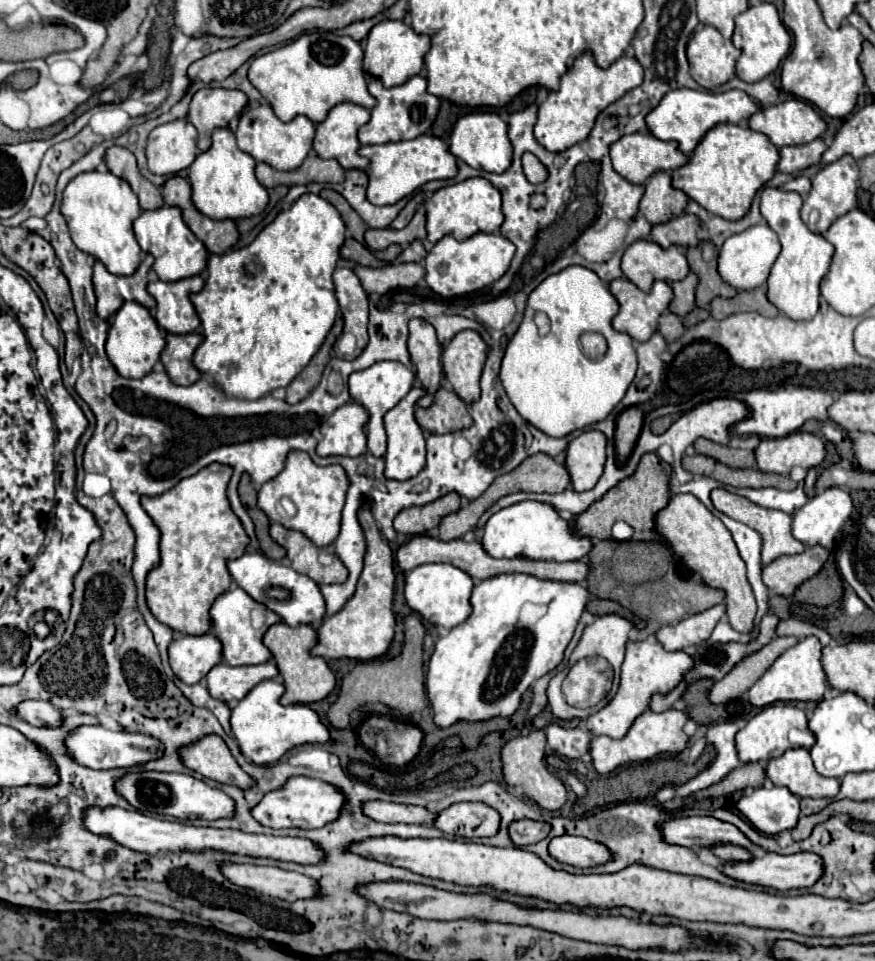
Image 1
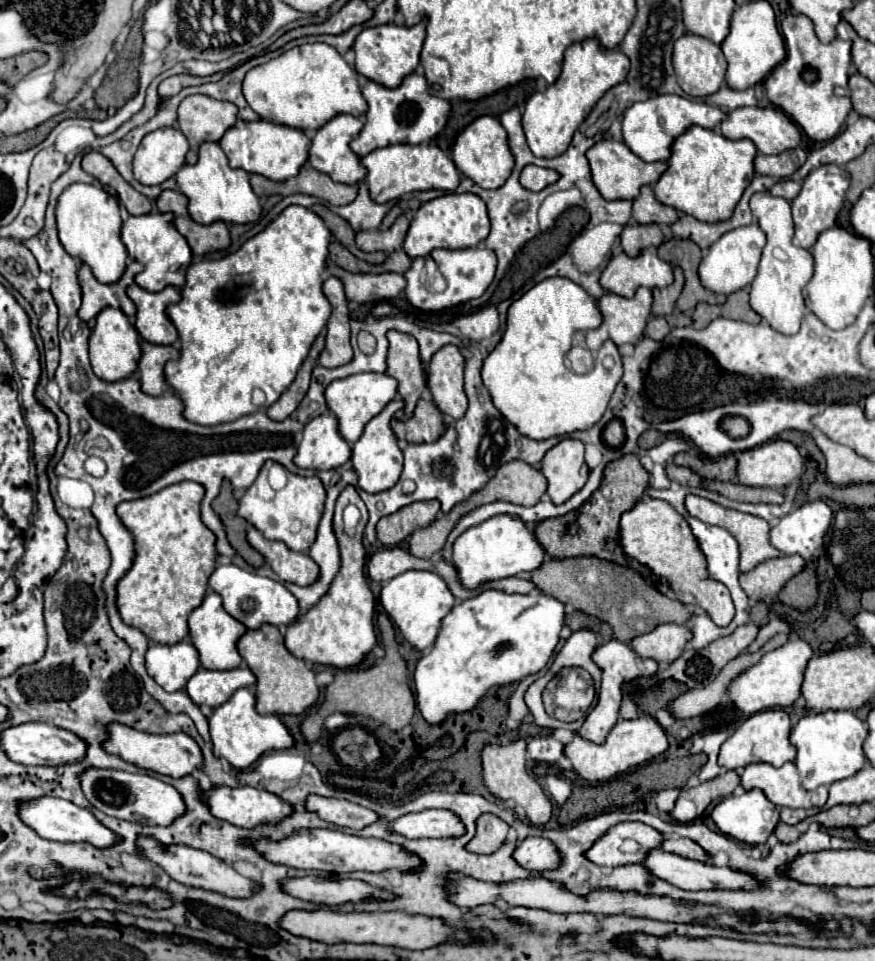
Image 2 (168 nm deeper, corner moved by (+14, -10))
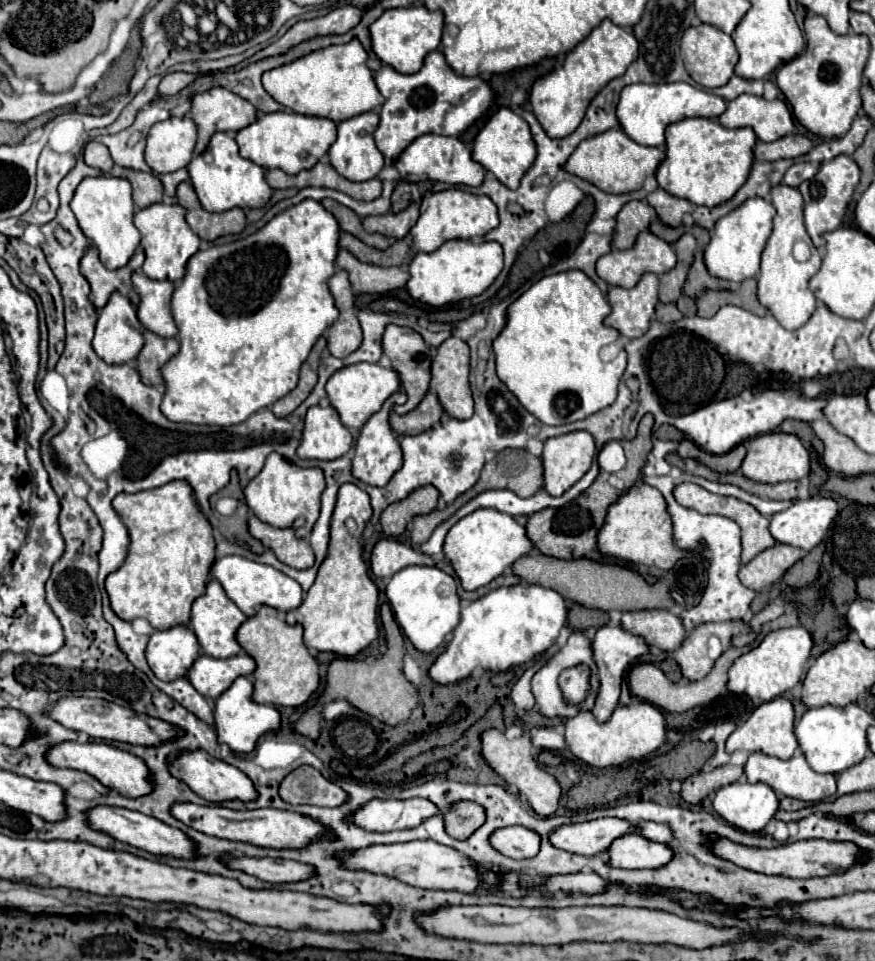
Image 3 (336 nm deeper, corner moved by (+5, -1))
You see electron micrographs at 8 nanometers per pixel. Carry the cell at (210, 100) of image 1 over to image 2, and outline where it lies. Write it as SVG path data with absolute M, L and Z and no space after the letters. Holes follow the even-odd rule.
M190 95L178 107L178 127L190 141L186 163L198 161L198 147L206 141L220 141L226 129L234 127L238 107L230 101L218 101L208 95Z

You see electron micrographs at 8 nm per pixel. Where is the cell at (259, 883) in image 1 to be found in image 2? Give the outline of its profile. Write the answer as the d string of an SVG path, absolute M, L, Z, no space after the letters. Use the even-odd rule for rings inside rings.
M140 835L136 839L136 847L138 847L138 853L142 857L160 865L178 883L184 883L184 885L190 885L190 887L210 889L210 891L216 891L216 893L224 893L226 897L250 897L258 889L254 879L240 875L230 865L226 865L224 861L216 859L214 855L210 855L206 851L194 849L194 847L188 847L188 845L164 845L158 839L144 837L144 835Z

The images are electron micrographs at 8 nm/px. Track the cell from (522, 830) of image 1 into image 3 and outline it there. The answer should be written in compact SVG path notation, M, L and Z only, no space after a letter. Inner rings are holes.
M459 802L445 816L445 830L455 840L467 840L485 824L485 808L475 802Z

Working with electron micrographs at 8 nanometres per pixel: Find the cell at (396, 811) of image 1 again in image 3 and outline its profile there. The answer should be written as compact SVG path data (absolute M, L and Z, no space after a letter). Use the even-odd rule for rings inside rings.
M299 766L281 782L279 794L289 804L313 804L313 806L341 806L349 800L349 794L337 784L321 776L311 766Z

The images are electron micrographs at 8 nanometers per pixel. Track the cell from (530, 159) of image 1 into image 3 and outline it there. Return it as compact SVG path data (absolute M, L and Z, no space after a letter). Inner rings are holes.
M611 128L603 134L583 140L577 146L577 150L569 156L569 160L563 164L563 170L583 180L589 180L603 192L623 194L623 192L639 190L643 186L643 180L657 172L663 158L665 158L665 152L661 148L649 148L649 146L635 144L621 128Z

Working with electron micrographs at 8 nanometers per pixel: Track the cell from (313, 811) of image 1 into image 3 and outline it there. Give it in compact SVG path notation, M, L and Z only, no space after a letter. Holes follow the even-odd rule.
M203 750L179 754L171 762L171 774L175 774L179 780L183 780L195 794L205 798L207 802L227 802L227 800L251 802L251 800L259 798L259 794L257 794L257 790L255 790L255 786L253 786L253 782L249 780L247 774L243 774L239 768L235 768L235 766L223 762L223 760L209 756Z

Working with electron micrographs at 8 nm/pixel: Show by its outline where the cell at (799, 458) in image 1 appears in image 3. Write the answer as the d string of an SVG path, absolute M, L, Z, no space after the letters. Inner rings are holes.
M771 432L771 434L763 434L763 436L747 440L745 446L747 446L747 456L743 460L741 470L751 480L775 484L775 482L785 482L785 480L801 480L809 474L809 452L801 444L801 440L793 434Z

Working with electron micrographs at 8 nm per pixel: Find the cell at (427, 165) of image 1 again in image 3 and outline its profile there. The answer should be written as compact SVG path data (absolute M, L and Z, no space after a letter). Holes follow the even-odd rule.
M423 134L415 138L393 162L399 170L399 182L421 182L421 180L437 180L445 184L465 184L465 186L479 186L485 178L485 170L471 158L471 150L453 136L439 136L439 134Z

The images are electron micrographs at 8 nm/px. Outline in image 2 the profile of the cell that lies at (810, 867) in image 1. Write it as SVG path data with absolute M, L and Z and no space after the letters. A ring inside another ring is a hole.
M662 849L650 851L650 855L646 855L642 865L646 867L646 871L650 871L650 875L654 875L662 881L668 881L680 889L690 889L690 891L698 891L698 889L756 889L758 887L758 881L754 877L750 877L748 873L692 861L692 859L674 855L674 853L666 853Z

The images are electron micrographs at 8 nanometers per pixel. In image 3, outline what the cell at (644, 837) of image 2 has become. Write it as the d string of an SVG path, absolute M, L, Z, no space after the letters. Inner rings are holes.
M597 818L581 824L567 824L551 834L551 844L583 856L605 854L617 838L635 830L635 824L621 818Z

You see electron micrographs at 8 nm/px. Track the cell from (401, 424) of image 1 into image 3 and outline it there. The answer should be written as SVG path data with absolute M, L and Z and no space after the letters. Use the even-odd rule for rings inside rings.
M397 392L391 398L387 398L385 404L381 406L381 410L375 412L369 418L369 422L361 428L361 434L359 434L357 444L355 444L353 476L365 484L371 484L371 486L385 486L393 478L393 474L403 466L403 452L401 452L399 440L397 440L397 436L389 424L389 412L395 406L395 402L405 402L405 394Z

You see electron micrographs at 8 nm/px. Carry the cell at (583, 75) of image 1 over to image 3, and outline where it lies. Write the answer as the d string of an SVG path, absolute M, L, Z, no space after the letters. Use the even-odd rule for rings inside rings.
M603 20L583 42L571 50L563 62L563 66L551 72L547 78L537 80L531 88L529 102L533 108L535 118L543 126L549 138L565 138L569 136L583 120L587 106L607 82L625 74L627 66L635 62L639 56L639 42L637 38L625 30L615 26L611 20Z

